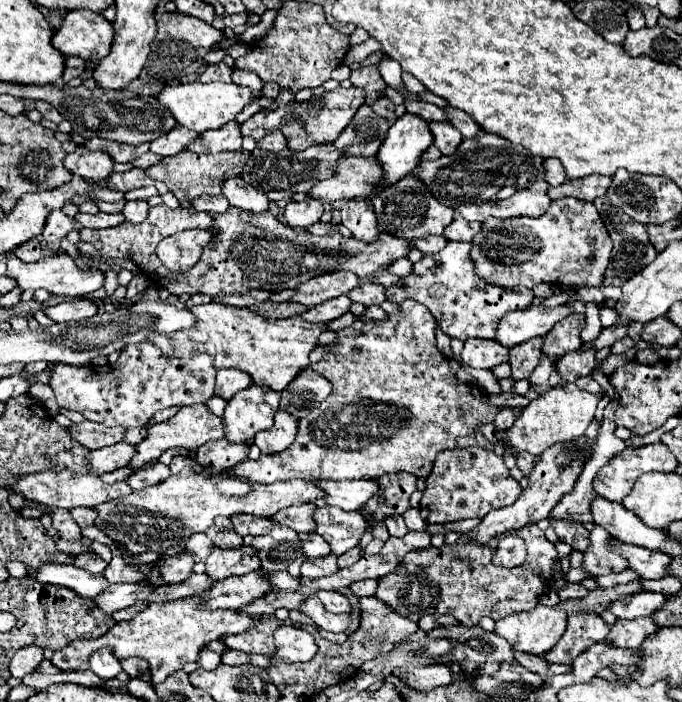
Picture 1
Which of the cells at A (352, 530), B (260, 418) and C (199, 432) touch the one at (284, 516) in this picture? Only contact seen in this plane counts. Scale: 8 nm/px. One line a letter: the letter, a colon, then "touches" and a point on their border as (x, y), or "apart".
A: touches (314, 519)
B: apart
C: apart

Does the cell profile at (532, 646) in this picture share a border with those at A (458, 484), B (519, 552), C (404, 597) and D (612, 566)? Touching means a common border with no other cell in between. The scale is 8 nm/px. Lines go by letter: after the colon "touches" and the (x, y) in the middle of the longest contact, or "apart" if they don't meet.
A: apart
B: apart
C: touches (516, 613)
D: apart

